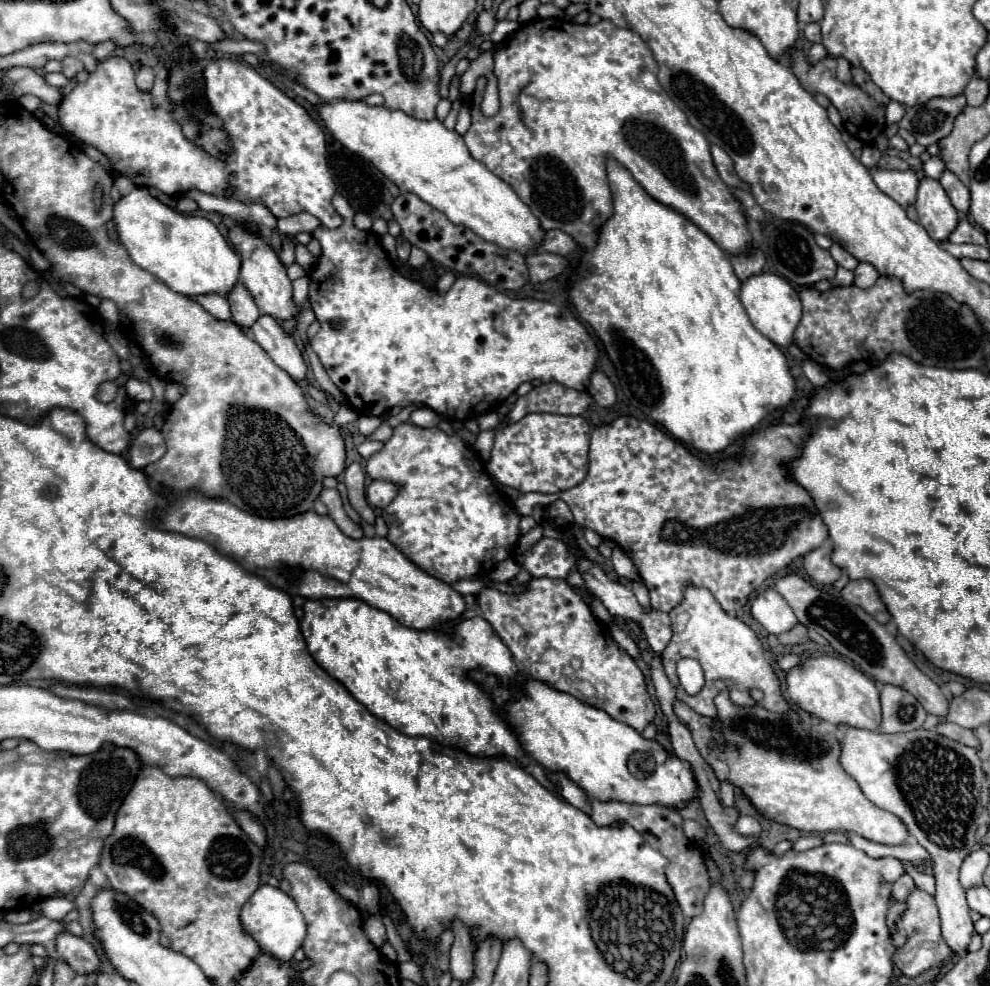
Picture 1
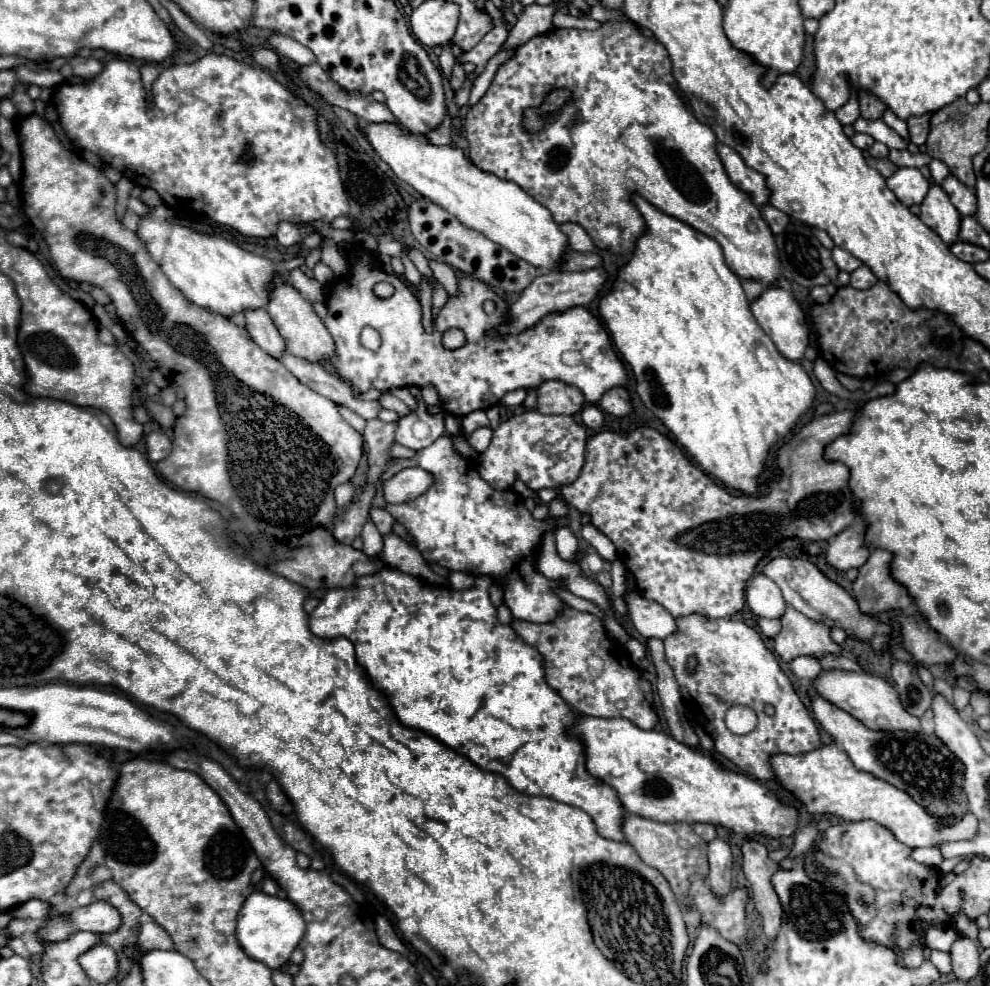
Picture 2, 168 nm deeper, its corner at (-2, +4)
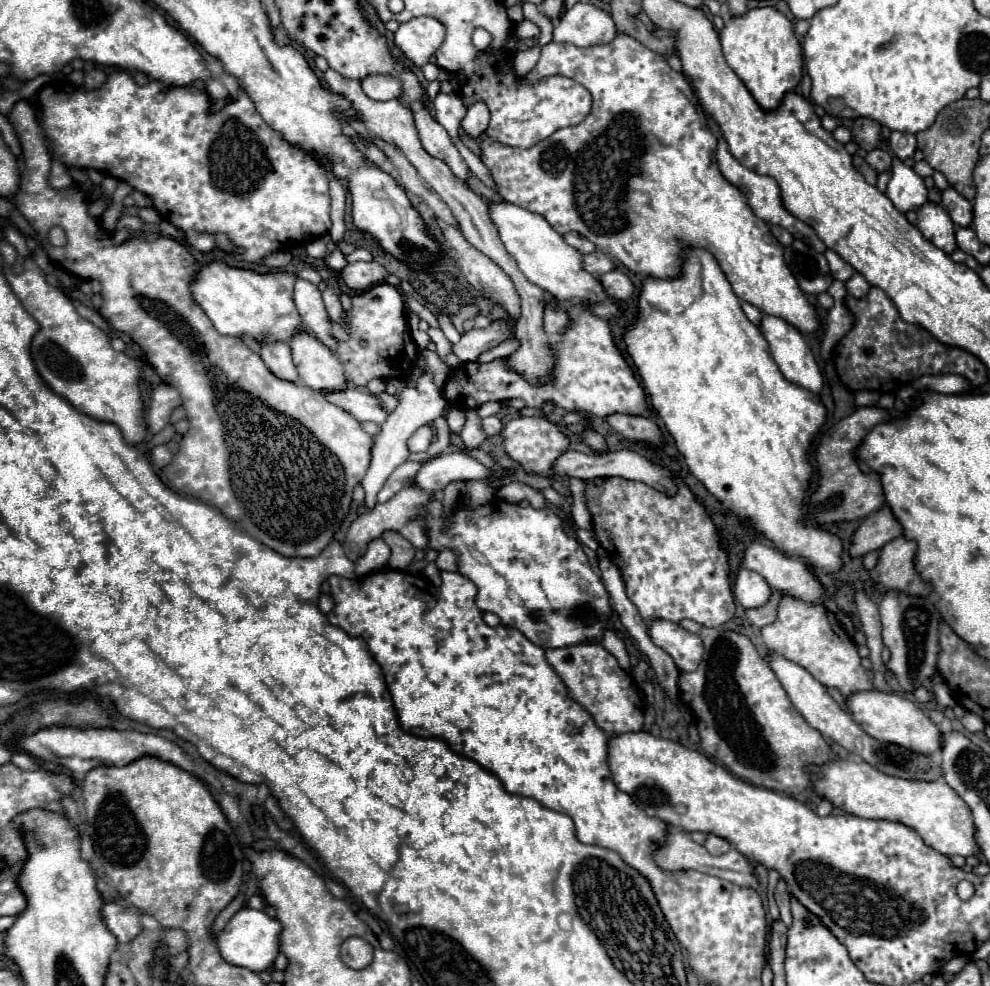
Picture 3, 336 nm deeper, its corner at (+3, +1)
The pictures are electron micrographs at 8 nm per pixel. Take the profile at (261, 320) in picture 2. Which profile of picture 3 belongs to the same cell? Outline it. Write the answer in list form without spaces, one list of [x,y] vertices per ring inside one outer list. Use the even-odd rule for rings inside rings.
[[[266,342],[266,344],[262,344],[260,356],[274,376],[288,380],[288,382],[298,382],[298,372],[296,372],[296,366],[292,362],[290,346],[286,342]]]

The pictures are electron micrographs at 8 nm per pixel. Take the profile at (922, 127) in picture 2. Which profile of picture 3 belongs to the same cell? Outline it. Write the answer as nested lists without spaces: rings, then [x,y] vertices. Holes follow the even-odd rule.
[[[892,132],[890,136],[890,150],[898,160],[906,160],[914,156],[916,150],[916,138],[914,134],[904,134],[904,132]]]

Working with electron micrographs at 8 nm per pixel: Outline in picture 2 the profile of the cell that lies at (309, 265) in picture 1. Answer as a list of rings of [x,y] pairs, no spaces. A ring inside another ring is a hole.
[[[151,207],[151,211],[139,219],[139,229],[135,233],[139,241],[145,245],[151,259],[159,263],[167,279],[191,303],[205,307],[213,313],[229,317],[237,311],[265,307],[269,301],[267,293],[271,289],[271,275],[275,271],[291,271],[305,263],[305,258],[298,255],[287,263],[273,265],[269,259],[245,251],[217,233],[199,233],[191,227],[173,225],[171,217],[173,211],[169,207]]]

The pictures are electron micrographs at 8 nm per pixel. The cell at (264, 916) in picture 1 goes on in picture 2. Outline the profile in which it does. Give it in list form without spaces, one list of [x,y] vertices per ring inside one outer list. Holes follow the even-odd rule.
[[[253,891],[237,917],[237,941],[245,953],[257,961],[263,961],[269,969],[281,969],[289,963],[293,949],[305,935],[305,919],[295,903],[289,899],[267,895],[265,891]]]

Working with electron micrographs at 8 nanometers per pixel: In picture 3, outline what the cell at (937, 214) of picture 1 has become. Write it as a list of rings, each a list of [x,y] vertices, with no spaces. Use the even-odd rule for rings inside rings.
[[[926,202],[918,210],[918,230],[926,240],[930,240],[946,254],[952,254],[958,248],[956,236],[954,236],[954,224],[938,204]]]

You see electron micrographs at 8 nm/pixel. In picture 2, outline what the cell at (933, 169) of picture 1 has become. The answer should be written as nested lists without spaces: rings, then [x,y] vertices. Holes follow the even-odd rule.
[[[933,159],[929,163],[929,169],[931,169],[931,177],[935,179],[935,183],[941,183],[949,175],[949,167],[943,161],[939,161],[939,159]]]

